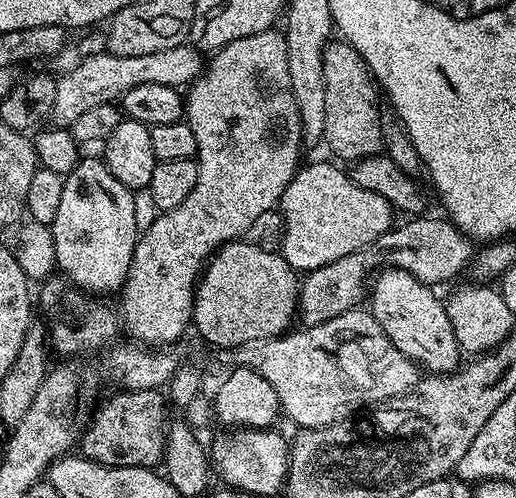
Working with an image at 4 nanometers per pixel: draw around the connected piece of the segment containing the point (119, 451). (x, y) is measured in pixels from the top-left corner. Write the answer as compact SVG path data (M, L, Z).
M127 390L114 395L98 408L90 422L88 419L79 439L80 453L104 466L156 467L165 457L166 399L162 395L161 399L157 390Z

